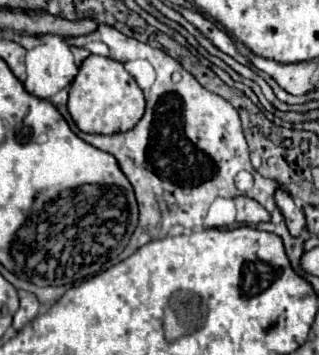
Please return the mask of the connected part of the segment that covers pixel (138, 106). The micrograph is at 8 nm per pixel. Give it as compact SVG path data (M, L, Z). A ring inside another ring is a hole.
M90 54L82 62L80 72L72 82L68 96L68 112L82 132L90 134L128 132L138 124L138 120L144 114L144 94L136 80L126 72L122 62Z

